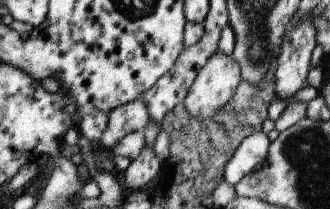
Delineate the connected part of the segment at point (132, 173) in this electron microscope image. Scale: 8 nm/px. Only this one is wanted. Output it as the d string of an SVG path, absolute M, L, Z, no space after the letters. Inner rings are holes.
M145 144L138 158L131 161L125 171L125 186L129 188L129 192L136 191L160 175L162 168L154 150Z

